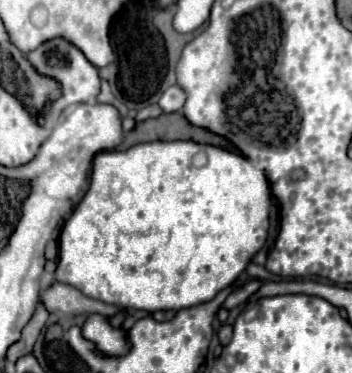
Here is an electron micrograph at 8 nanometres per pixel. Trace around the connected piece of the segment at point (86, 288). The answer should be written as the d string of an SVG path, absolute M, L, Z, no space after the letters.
M148 142L136 144L124 152L112 150L102 152L94 158L94 170L90 178L90 188L84 194L82 202L76 206L72 216L66 220L62 234L60 234L60 256L58 266L54 272L54 280L62 284L70 284L78 288L84 296L120 306L120 308L134 308L144 312L158 312L158 310L180 310L210 302L220 290L228 288L250 264L254 254L264 246L268 236L268 214L270 214L270 184L262 170L250 164L248 158L198 142Z

